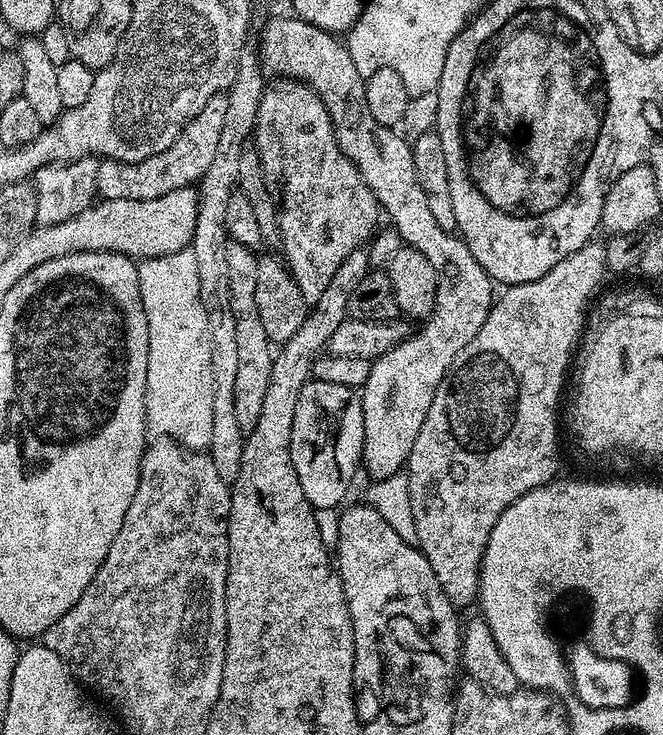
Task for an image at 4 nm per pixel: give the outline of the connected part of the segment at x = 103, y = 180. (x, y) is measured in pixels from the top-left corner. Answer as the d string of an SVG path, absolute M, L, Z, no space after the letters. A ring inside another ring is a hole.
M221 94L210 98L206 106L191 122L174 138L174 142L162 154L154 154L150 158L142 158L142 162L122 162L121 160L100 160L96 191L105 200L145 200L146 198L162 198L162 194L170 194L170 190L182 190L199 185L200 180L210 170L210 162L214 162L214 153L218 150L218 141L222 134L222 125L226 115L227 95Z

